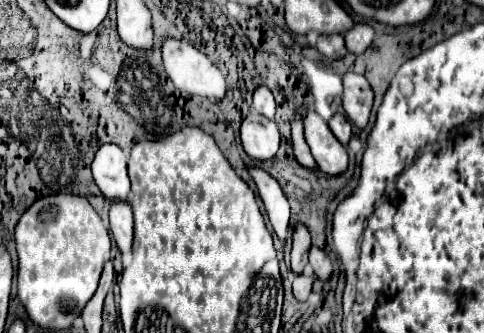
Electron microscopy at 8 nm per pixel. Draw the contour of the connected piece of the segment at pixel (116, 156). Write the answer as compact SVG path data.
M102 145L92 161L92 175L102 195L112 201L128 201L130 179L126 173L126 153L116 145Z

